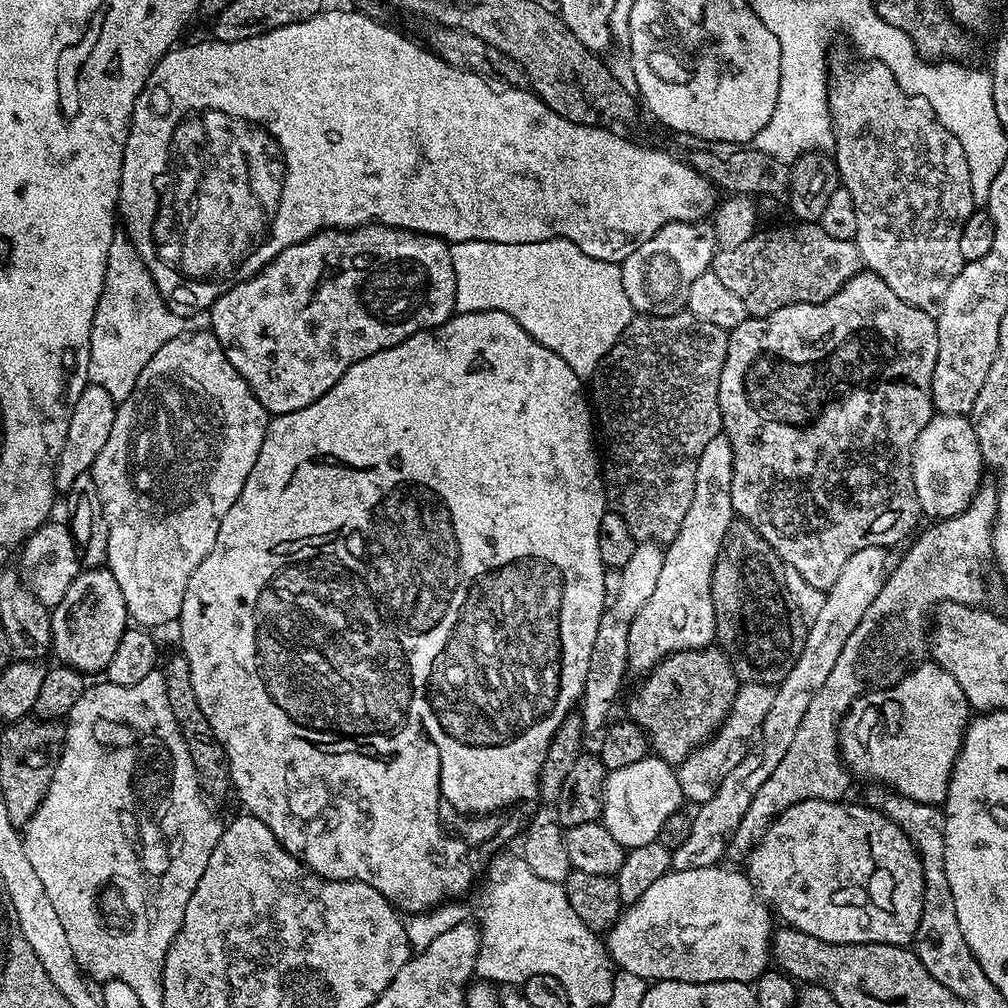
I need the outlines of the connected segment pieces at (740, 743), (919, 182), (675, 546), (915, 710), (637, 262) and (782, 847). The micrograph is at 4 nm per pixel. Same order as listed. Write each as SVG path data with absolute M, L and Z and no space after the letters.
M744 682L736 689L736 697L728 716L720 724L720 729L708 743L703 744L698 750L694 750L676 768L676 777L682 786L682 794L685 801L692 806L706 803L718 790L722 778L738 766L738 762L746 754L749 747L748 739L757 735L760 723L770 714L770 705L774 703L774 691L764 682Z
M833 51L830 56L828 75L830 83L828 86L828 112L832 115L832 132L836 135L836 147L834 149L834 159L836 161L836 171L840 174L840 184L850 194L850 199L854 202L854 210L858 217L858 230L856 231L856 249L860 251L860 258L863 267L869 272L878 274L902 302L914 306L918 310L926 310L935 313L940 300L950 290L950 282L958 278L958 274L964 269L965 261L958 247L958 241L962 234L962 226L966 226L966 218L974 210L972 203L972 191L970 190L970 166L966 166L966 153L962 151L962 142L942 126L942 122L934 114L930 102L921 96L912 96L904 92L890 74L890 70L882 62L877 60L861 59L860 64L848 60L844 52Z
M723 434L710 438L702 458L698 458L698 478L694 502L683 509L682 530L667 545L662 575L654 594L630 622L628 667L633 673L647 674L665 656L686 650L707 648L716 640L716 615L712 601L712 575L718 554L734 523L730 482L734 474L734 450Z
M921 662L908 671L891 688L887 690L865 691L864 695L853 702L851 708L844 713L844 719L840 722L840 759L844 761L849 773L853 777L861 776L862 779L868 780L864 782L875 782L877 785L890 788L893 792L898 793L899 796L905 796L914 802L940 806L943 805L944 799L948 797L948 783L952 777L952 767L964 741L964 731L968 728L969 719L968 699L962 690L962 686L958 686L958 682L954 682L952 675L945 668L941 668L939 664L935 662Z
M670 222L654 234L630 258L620 265L622 286L626 286L626 298L630 298L633 313L646 316L669 316L685 311L688 295L694 278L709 271L712 259L716 256L718 245L716 235L708 222Z
M807 800L790 806L781 816L776 817L768 829L760 836L755 845L754 854L747 857L746 875L752 887L756 889L757 896L761 897L765 905L770 906L771 911L777 917L780 916L785 925L797 928L806 934L814 934L814 938L822 938L822 942L831 944L903 944L913 943L918 922L922 918L922 898L924 897L924 879L922 878L922 862L916 847L906 838L906 834L890 818L886 818L881 812L875 812L863 802L848 804L849 802L833 802L831 800Z

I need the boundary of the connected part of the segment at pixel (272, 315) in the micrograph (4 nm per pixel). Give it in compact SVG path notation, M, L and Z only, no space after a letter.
M363 224L360 228L351 230L341 230L339 228L326 228L322 232L315 232L310 238L282 250L282 254L275 256L270 263L265 266L258 274L254 274L249 280L244 280L240 284L234 285L226 294L222 294L212 303L210 315L212 315L212 324L210 331L218 338L226 358L230 358L230 366L246 378L250 390L262 402L264 409L272 416L281 416L290 414L294 410L302 410L302 406L310 406L354 362L362 362L362 358L370 358L370 354L378 354L378 350L386 350L398 346L406 338L418 334L427 328L437 328L442 326L456 312L456 283L454 282L454 258L452 250L447 240L439 240L436 236L422 234L421 232L411 232L401 228L391 228L385 224Z

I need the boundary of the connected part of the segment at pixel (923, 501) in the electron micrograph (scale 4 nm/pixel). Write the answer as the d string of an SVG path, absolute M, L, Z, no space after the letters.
M933 415L930 422L918 434L912 451L912 473L914 474L914 490L920 503L921 513L933 521L945 520L951 516L962 514L972 504L976 491L982 487L980 471L985 471L986 465L978 450L978 438L974 434L974 426L968 416Z

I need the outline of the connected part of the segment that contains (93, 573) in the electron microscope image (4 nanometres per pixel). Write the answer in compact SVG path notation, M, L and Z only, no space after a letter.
M107 566L81 570L74 582L70 582L70 590L66 590L62 602L51 609L51 614L55 659L85 674L103 673L107 669L122 634L130 626L126 598L122 598L122 589Z

